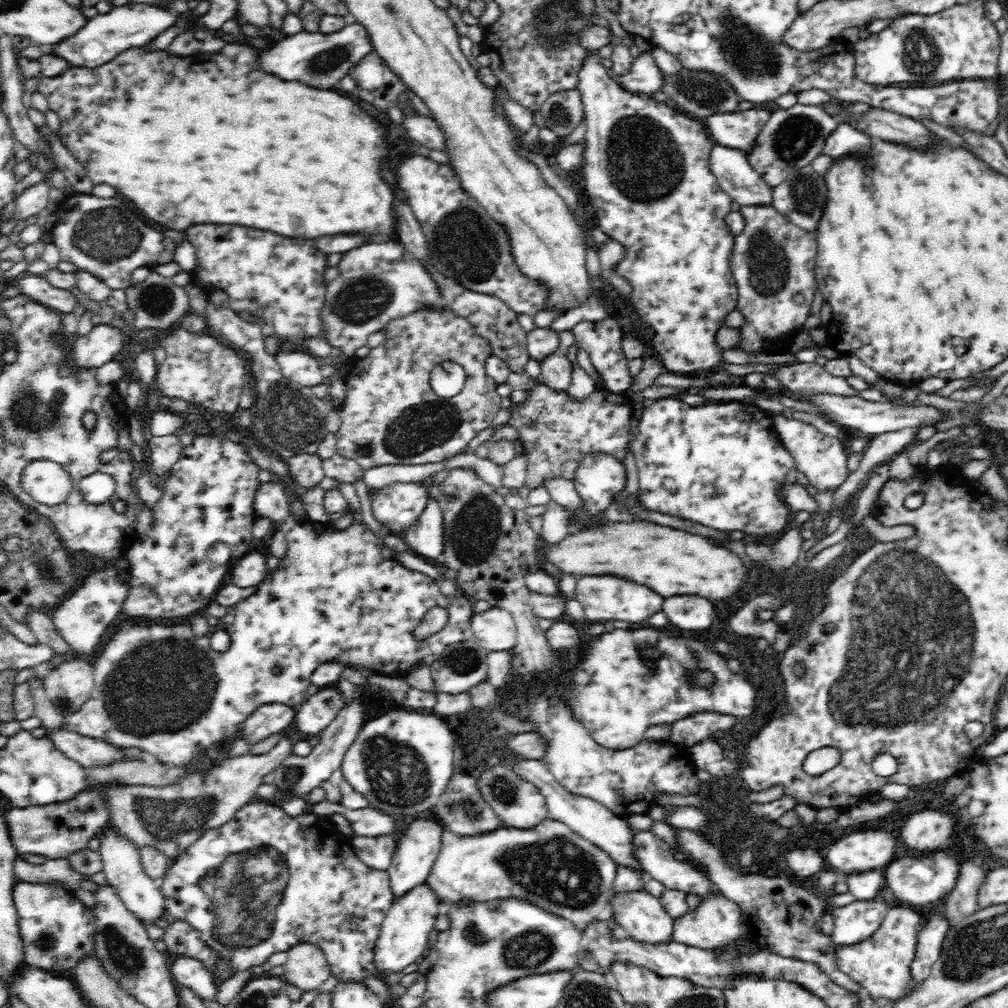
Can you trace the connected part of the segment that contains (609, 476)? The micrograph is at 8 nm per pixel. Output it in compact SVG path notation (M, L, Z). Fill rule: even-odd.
M592 453L583 458L572 482L585 502L577 514L588 516L603 512L626 485L624 465L610 455Z

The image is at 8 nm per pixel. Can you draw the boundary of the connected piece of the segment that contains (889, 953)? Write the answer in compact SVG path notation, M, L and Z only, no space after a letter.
M889 908L882 924L868 936L856 944L838 944L834 946L836 966L852 980L861 984L875 999L885 997L898 999L910 993L916 982L908 979L908 964L914 960L917 936L920 932L922 916L918 916L910 908Z

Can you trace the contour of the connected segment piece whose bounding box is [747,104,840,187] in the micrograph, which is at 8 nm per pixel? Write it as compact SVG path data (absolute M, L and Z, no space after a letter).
M794 104L794 107L786 110L771 108L768 122L760 132L760 142L747 154L748 160L752 168L759 172L770 186L775 187L786 180L792 171L804 168L818 155L824 155L822 149L826 146L826 140L838 125L838 119L828 115L821 106Z

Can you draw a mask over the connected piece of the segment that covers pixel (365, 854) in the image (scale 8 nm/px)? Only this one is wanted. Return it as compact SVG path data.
M397 832L378 837L354 837L349 839L348 846L351 846L356 856L370 868L387 870L396 850L397 840Z

